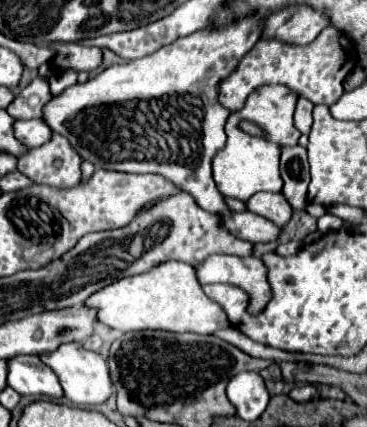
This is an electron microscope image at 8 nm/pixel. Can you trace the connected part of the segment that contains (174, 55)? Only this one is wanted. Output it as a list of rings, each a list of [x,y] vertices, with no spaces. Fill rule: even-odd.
[[[261,16],[237,20],[225,30],[211,32],[205,28],[159,48],[151,56],[131,60],[121,66],[111,66],[85,84],[75,84],[63,94],[55,96],[51,102],[47,102],[43,108],[43,120],[51,126],[53,132],[65,136],[83,160],[89,160],[97,168],[133,174],[161,174],[177,184],[179,190],[189,192],[203,210],[223,214],[229,210],[229,206],[213,184],[211,160],[225,146],[223,126],[229,110],[219,104],[217,94],[219,84],[255,46],[259,18]]]

